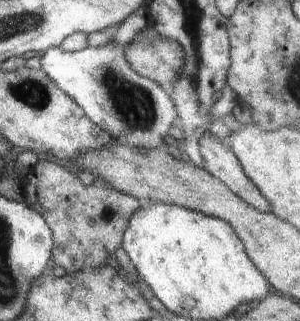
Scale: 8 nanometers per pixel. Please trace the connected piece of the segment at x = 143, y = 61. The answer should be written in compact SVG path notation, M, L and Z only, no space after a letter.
M150 27L142 29L124 52L130 67L170 93L177 83L185 57L182 46L158 36Z

